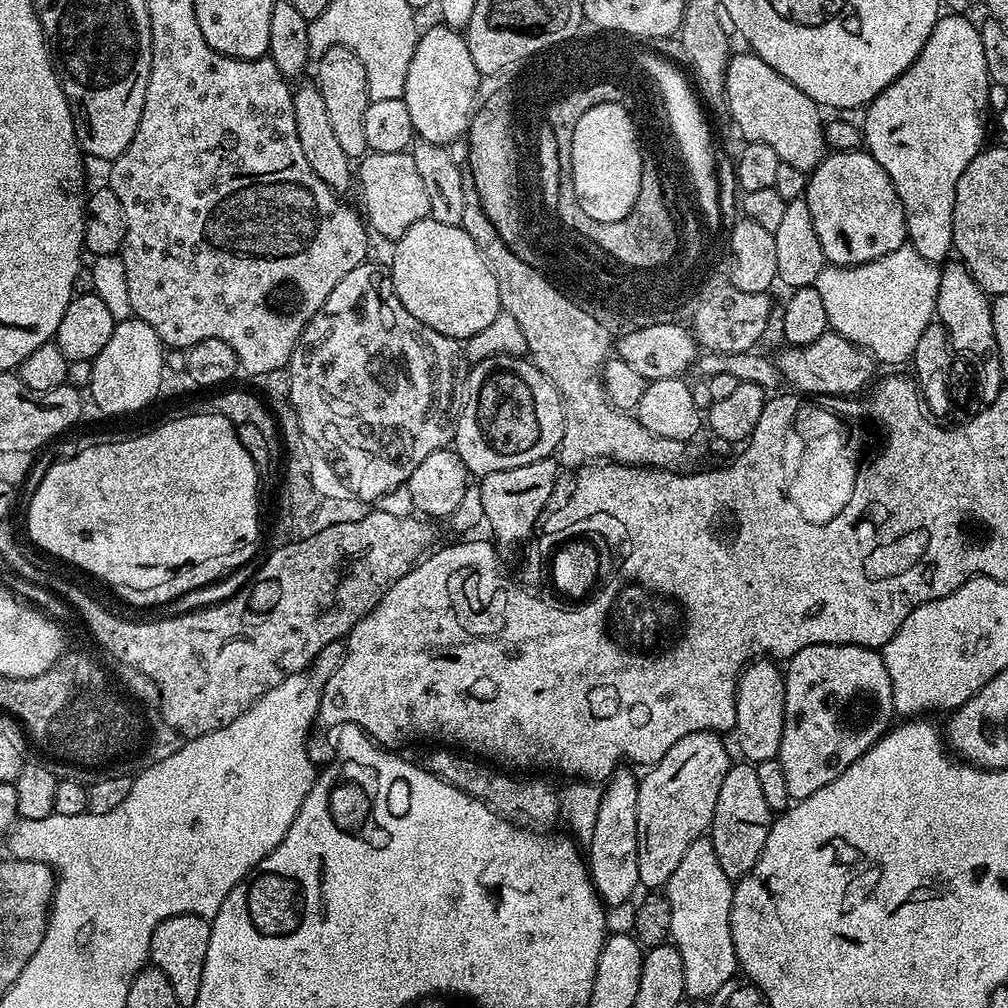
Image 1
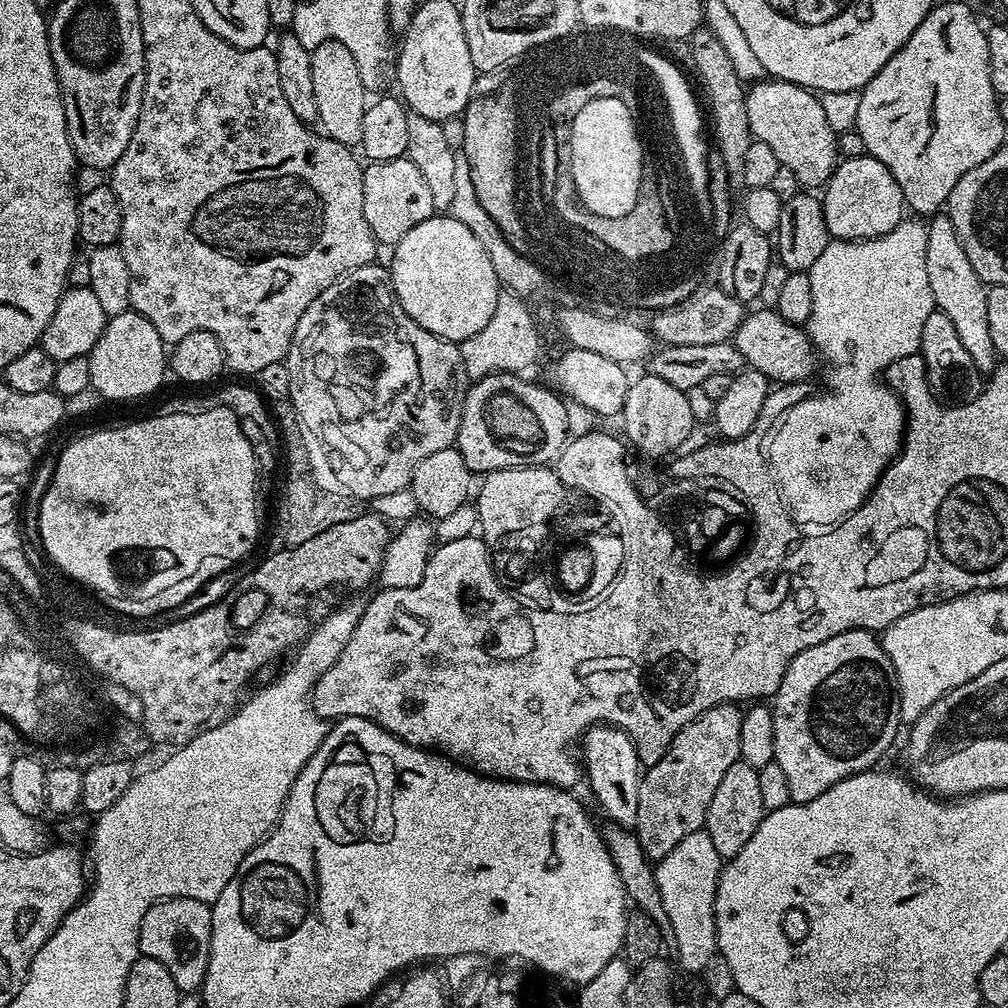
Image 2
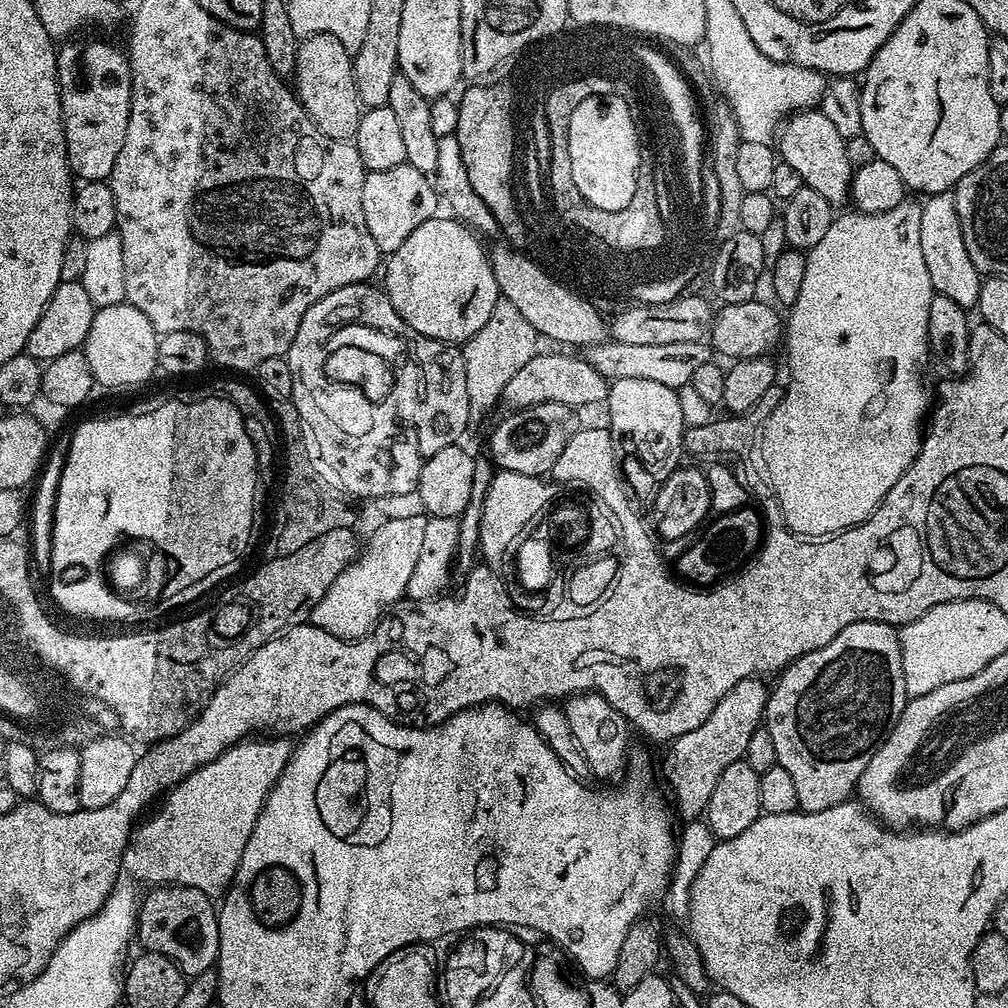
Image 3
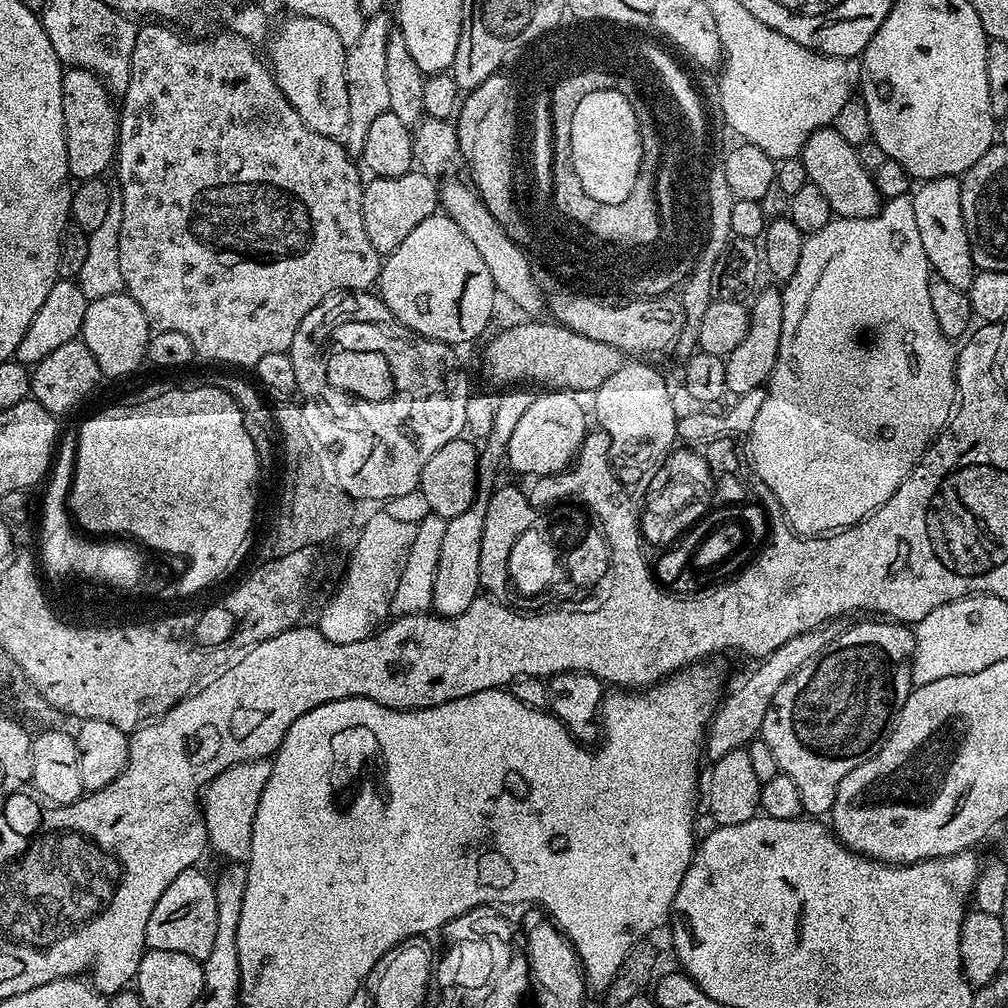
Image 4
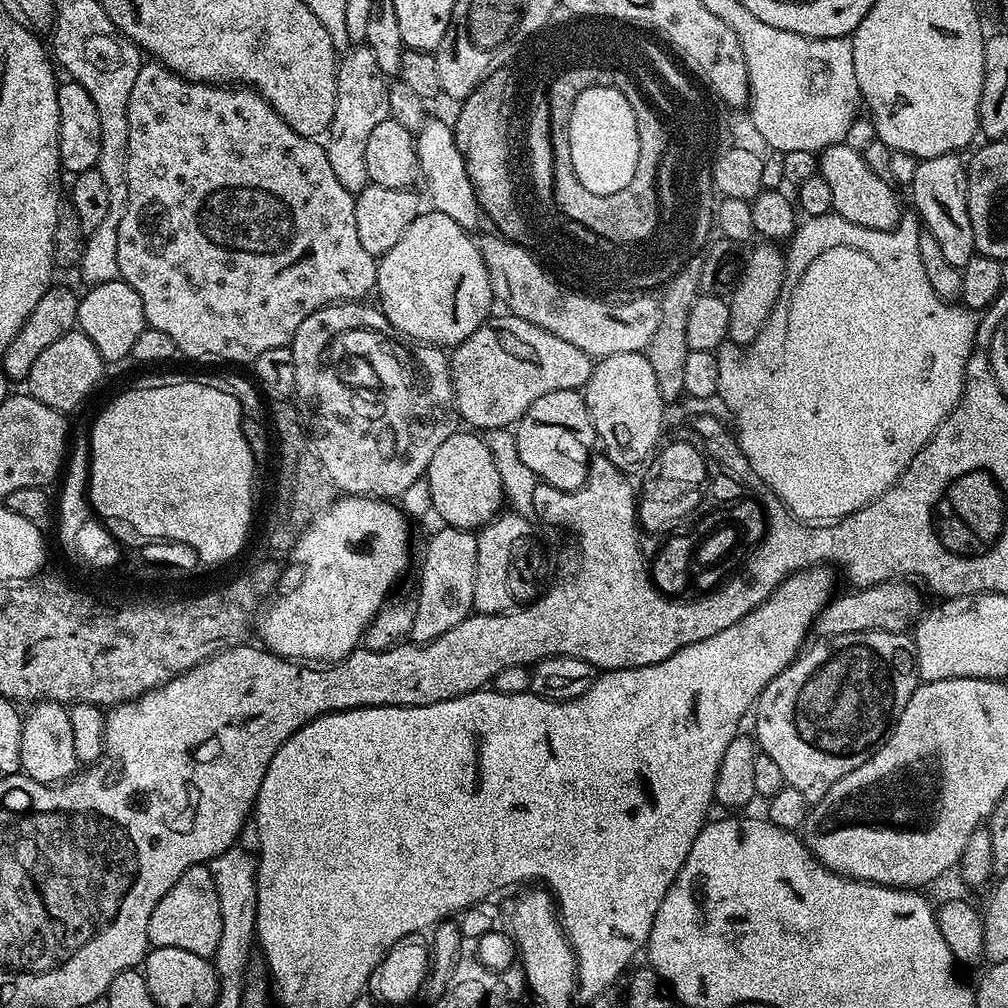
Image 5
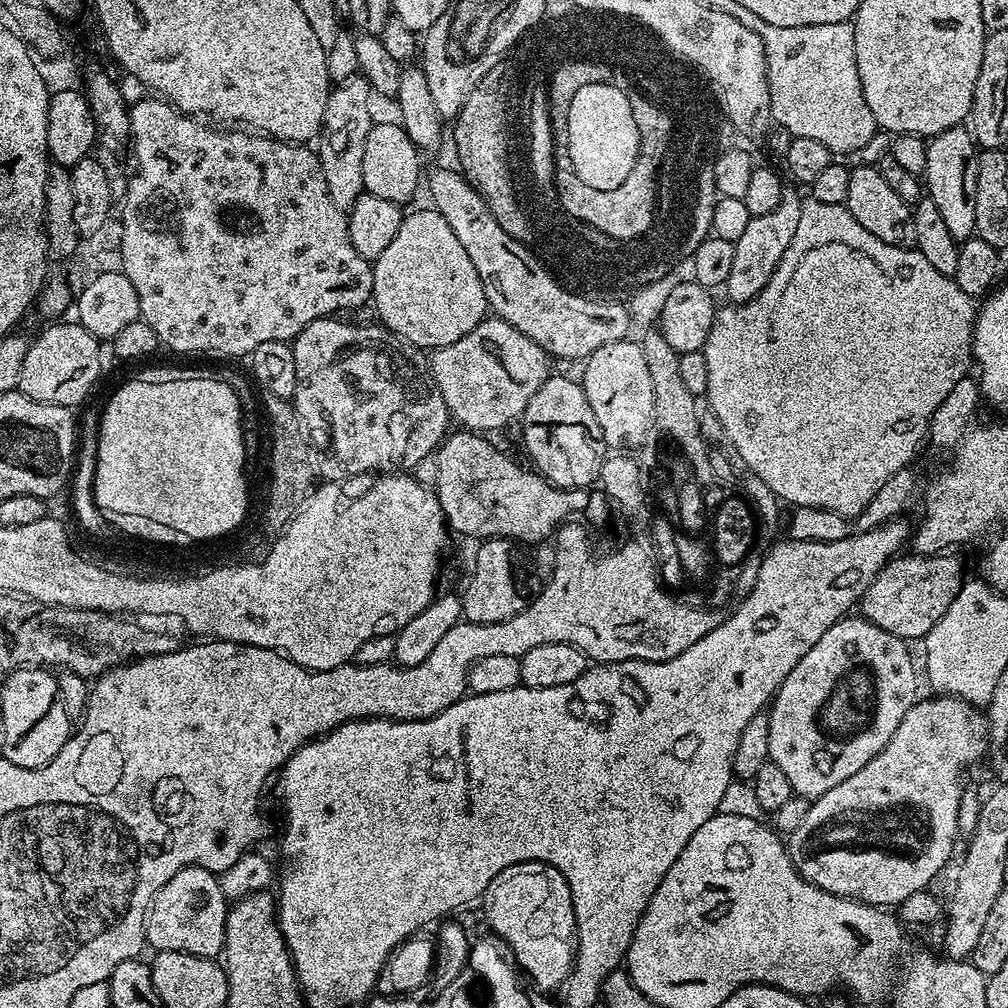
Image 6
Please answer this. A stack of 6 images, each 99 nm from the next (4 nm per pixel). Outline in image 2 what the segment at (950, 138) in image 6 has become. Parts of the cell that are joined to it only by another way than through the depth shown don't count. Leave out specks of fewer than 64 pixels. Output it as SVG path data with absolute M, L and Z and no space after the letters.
M947 214L933 215L927 225L926 278L930 278L932 303L939 312L946 314L946 318L950 318L950 322L954 322L954 330L978 371L981 374L991 373L998 363L998 357L994 342L990 342L990 325L986 319L989 285L984 284L978 274L974 274L974 266L970 266L966 250L962 250L962 242L958 242L954 222L950 222Z

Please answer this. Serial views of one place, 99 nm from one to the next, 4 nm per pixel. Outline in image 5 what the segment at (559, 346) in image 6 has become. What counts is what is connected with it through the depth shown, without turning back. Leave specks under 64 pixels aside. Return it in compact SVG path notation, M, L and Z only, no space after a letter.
M481 239L478 247L488 271L492 295L508 307L505 309L511 315L570 342L570 346L578 346L578 350L593 358L644 352L647 349L660 321L660 305L651 295L637 295L629 308L613 313L603 305L583 298L582 293L561 286L549 275L545 265L526 248L510 240L495 239Z

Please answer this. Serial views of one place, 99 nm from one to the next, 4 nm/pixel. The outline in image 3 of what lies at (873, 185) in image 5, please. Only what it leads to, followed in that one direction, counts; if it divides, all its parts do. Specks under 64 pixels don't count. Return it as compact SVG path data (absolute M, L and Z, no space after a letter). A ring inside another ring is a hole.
M819 110L795 113L783 121L778 132L778 156L802 178L804 187L822 194L833 206L848 204L852 194L854 167L846 154L847 139ZM780 140L780 144L779 144Z

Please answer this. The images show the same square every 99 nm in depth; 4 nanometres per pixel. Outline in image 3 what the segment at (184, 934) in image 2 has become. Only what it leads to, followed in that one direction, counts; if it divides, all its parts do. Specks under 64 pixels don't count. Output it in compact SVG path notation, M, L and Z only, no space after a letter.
M169 884L167 886L156 886L151 889L149 896L143 897L140 910L138 913L138 940L144 943L143 947L147 951L154 954L162 954L166 958L170 958L170 962L174 962L174 966L178 966L178 970L183 972L185 977L195 978L204 972L213 971L216 956L220 953L220 935L218 934L218 908L214 903L213 897L202 894L202 890L194 890L190 886L182 886L181 884Z

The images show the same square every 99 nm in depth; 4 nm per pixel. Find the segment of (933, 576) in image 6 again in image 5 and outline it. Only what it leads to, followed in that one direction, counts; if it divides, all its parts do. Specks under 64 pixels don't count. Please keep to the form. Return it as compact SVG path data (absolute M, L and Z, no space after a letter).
M887 580L869 588L856 588L848 591L852 592L844 592L841 596L840 593L833 595L828 605L816 617L814 621L815 635L831 638L859 632L907 633L921 619L921 589L908 580Z

